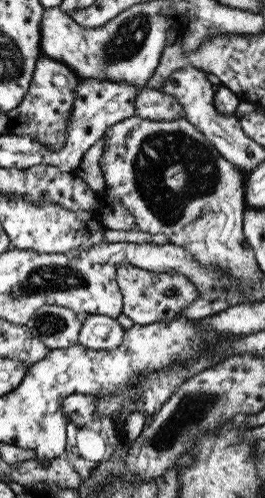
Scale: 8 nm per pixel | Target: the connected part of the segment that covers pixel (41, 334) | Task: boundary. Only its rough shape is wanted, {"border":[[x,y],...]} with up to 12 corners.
{"border":[[37,308],[25,324],[50,350],[78,343],[83,318]]}

